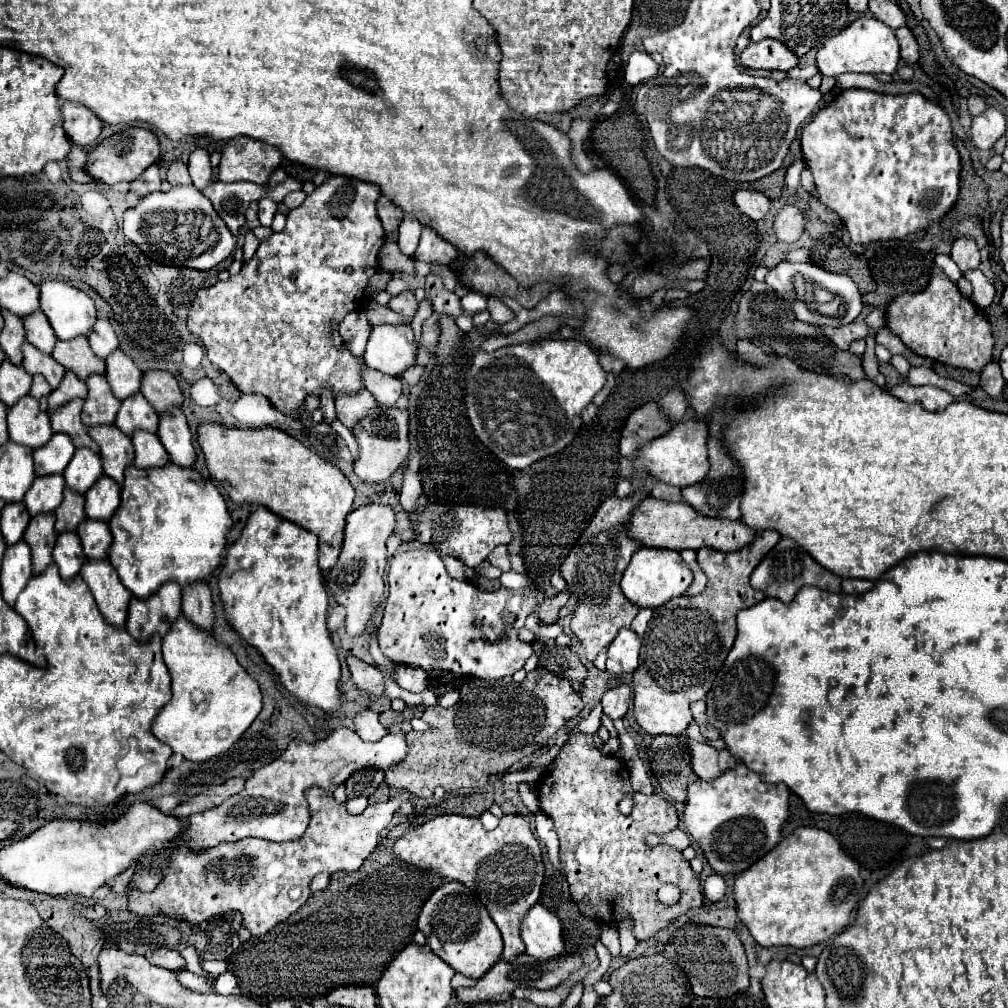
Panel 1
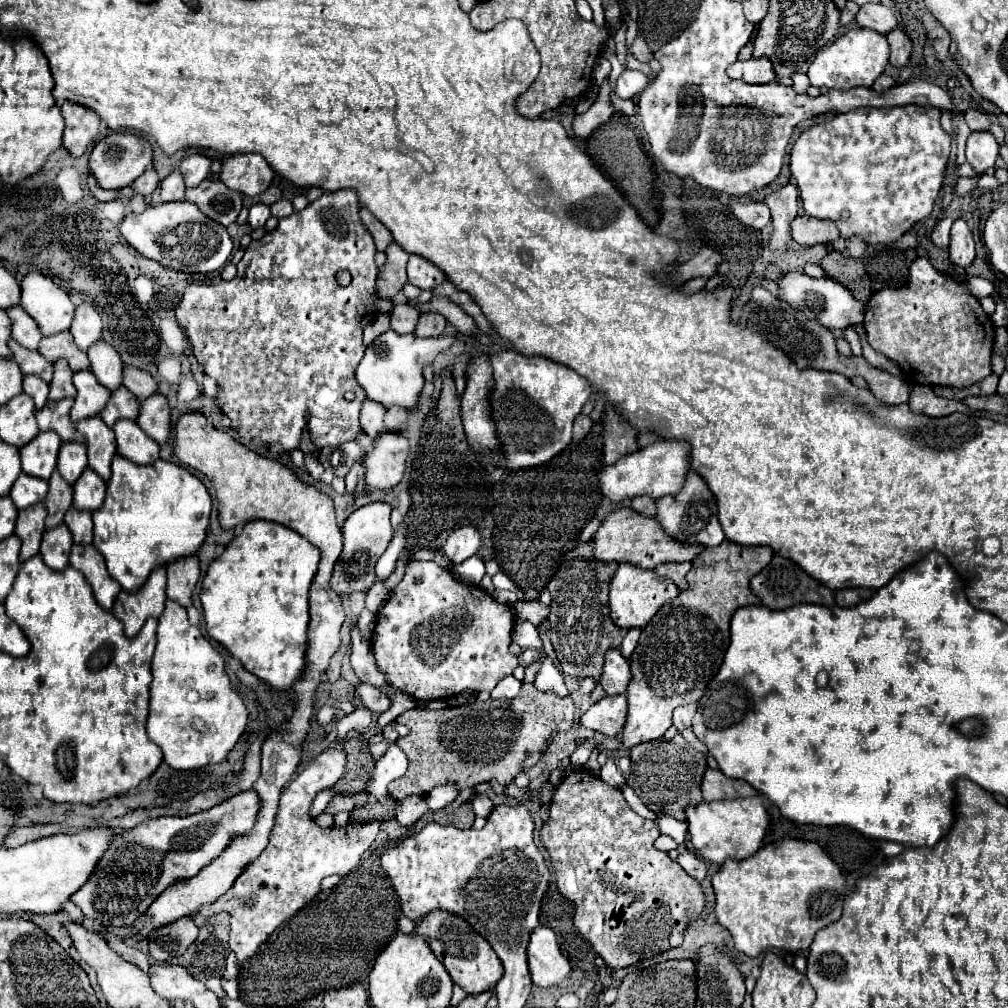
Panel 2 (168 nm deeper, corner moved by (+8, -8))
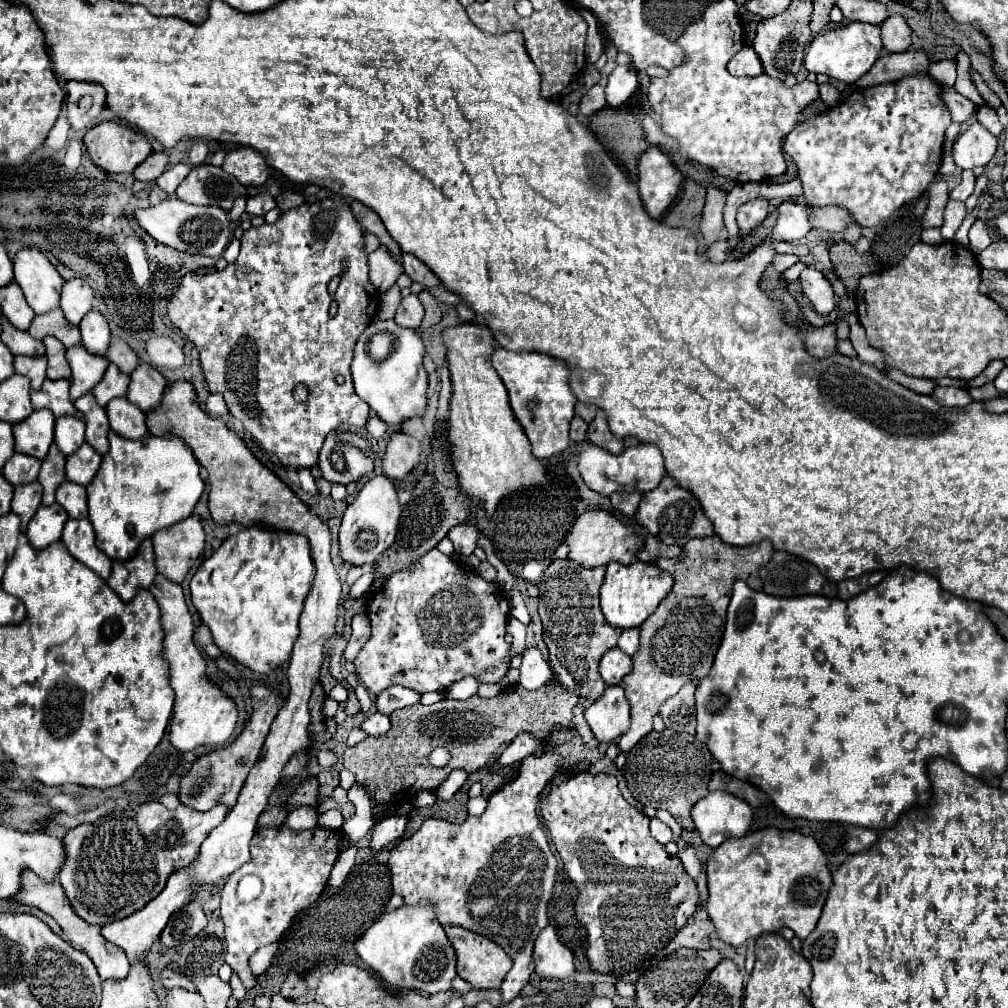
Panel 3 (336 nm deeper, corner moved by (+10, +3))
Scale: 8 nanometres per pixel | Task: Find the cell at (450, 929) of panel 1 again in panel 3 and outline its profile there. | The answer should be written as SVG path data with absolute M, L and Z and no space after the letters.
M446 927L452 947L458 955L458 975L474 989L500 989L512 959L494 941L466 931L462 927Z

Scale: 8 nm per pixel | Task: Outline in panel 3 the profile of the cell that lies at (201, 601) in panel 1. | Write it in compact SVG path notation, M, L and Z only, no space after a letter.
M192 513L186 521L160 529L152 535L152 543L158 573L174 583L182 583L192 561L196 561L204 549L204 531L198 515Z

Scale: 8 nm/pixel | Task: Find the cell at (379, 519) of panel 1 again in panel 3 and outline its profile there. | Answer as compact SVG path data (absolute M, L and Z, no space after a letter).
M380 475L370 479L362 491L358 493L356 501L348 505L342 525L340 525L340 555L346 563L350 565L372 565L376 557L384 553L394 543L396 531L398 531L398 521L402 515L402 507L398 503L396 487L394 483Z

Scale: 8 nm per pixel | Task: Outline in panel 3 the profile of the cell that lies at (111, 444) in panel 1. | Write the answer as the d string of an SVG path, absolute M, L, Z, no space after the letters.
M86 393L84 397L78 397L74 401L74 407L82 413L84 421L86 421L86 441L100 453L104 455L108 451L108 417L104 413L104 407L100 407L96 403L96 399L92 397L92 393Z

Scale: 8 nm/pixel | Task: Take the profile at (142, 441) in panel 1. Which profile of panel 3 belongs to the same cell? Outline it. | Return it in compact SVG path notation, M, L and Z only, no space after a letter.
M116 397L106 405L106 417L112 431L126 439L142 439L148 435L144 423L144 411L130 403L126 397Z

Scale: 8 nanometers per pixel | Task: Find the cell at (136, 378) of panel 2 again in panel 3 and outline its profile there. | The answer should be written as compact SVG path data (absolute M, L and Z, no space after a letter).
M112 335L112 339L110 339L106 357L108 357L114 365L118 365L126 375L130 375L132 369L138 365L136 353L134 353L122 339L118 339L116 335Z

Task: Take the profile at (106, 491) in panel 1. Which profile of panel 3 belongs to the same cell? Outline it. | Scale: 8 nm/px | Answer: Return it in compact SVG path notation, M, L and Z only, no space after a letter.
M86 441L80 445L78 451L74 451L68 459L66 459L66 479L78 485L88 485L92 481L92 477L96 475L98 467L100 467L102 455L96 453Z

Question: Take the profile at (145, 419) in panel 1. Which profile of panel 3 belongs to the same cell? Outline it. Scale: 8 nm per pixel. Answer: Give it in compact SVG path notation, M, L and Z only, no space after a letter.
M108 365L102 381L92 389L98 405L106 407L106 403L114 397L124 397L126 389L128 389L128 381L130 377L126 373L122 373L116 365Z

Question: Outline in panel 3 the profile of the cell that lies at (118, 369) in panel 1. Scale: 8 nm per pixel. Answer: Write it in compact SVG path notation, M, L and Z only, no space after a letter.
M90 309L88 315L82 317L78 329L82 333L82 343L88 351L96 355L106 355L108 341L110 341L110 329L100 311Z

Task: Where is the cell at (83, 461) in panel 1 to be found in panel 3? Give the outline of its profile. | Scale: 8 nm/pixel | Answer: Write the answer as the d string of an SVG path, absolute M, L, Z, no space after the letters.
M80 417L56 419L54 441L64 455L72 455L84 443L84 421Z

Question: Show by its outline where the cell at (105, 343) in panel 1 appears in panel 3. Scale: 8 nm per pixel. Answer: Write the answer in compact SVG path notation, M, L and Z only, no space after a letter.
M74 277L64 283L60 295L60 307L72 325L78 325L80 319L88 313L88 309L92 309L92 301L94 291L86 279Z

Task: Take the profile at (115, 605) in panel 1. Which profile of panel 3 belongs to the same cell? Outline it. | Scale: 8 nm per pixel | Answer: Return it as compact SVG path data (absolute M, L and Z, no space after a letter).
M68 519L62 531L62 543L72 553L74 559L90 567L102 579L108 577L112 569L112 561L96 547L94 529L88 519Z

